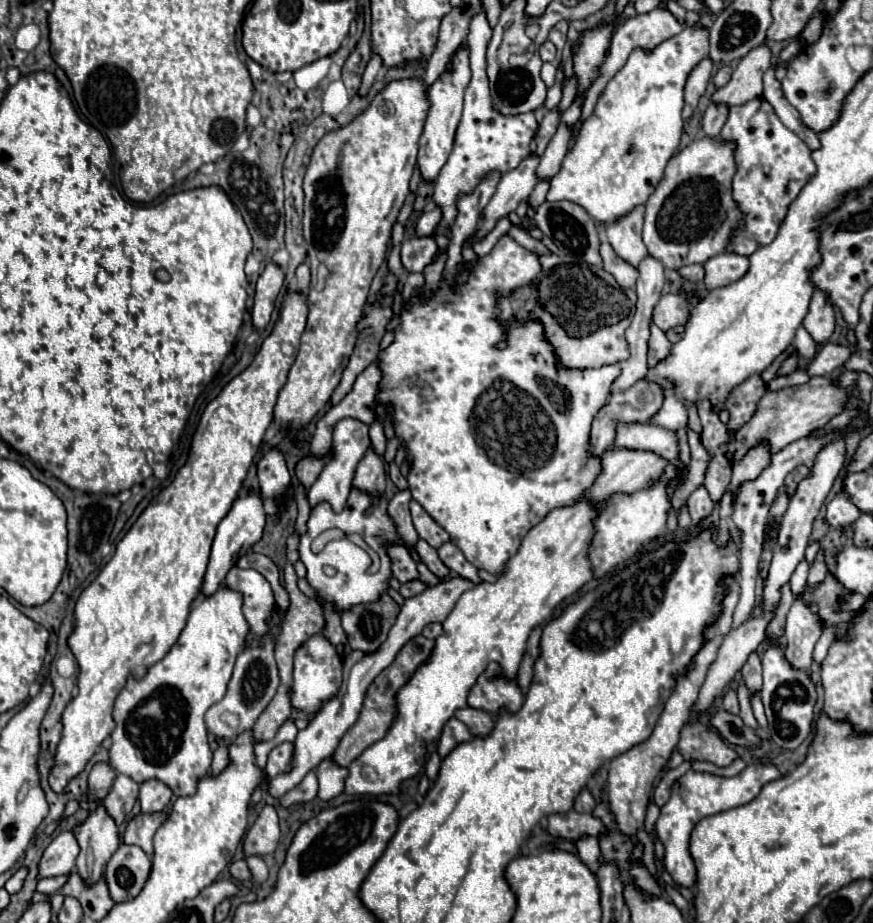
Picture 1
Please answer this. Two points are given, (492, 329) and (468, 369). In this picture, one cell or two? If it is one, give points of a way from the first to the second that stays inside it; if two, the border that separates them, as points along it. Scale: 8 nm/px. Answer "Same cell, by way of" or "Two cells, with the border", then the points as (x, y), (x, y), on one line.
Same cell, by way of (476, 351)

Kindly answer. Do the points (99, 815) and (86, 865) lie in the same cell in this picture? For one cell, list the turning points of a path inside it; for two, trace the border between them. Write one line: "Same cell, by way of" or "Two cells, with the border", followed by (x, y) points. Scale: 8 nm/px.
Same cell, by way of (85, 830), (85, 849), (89, 861)

